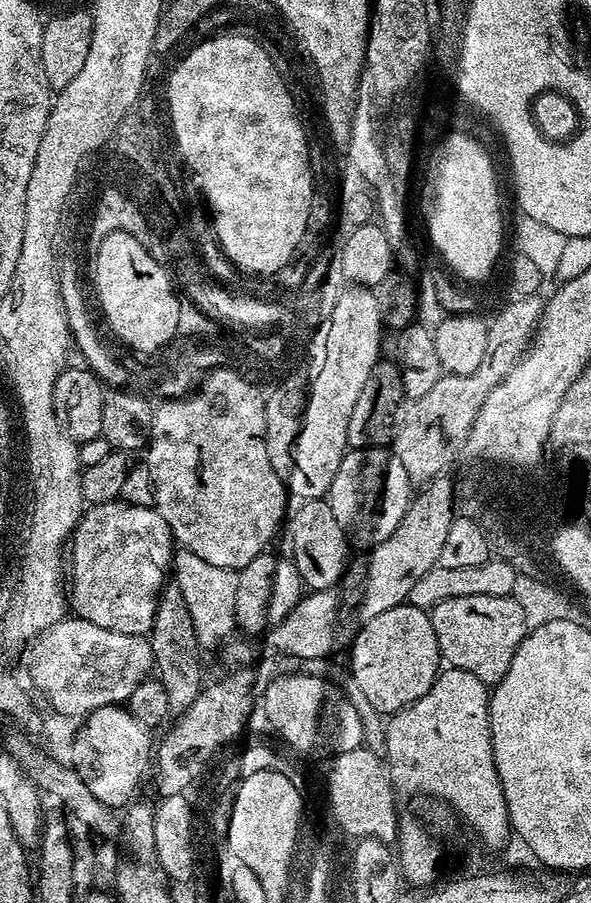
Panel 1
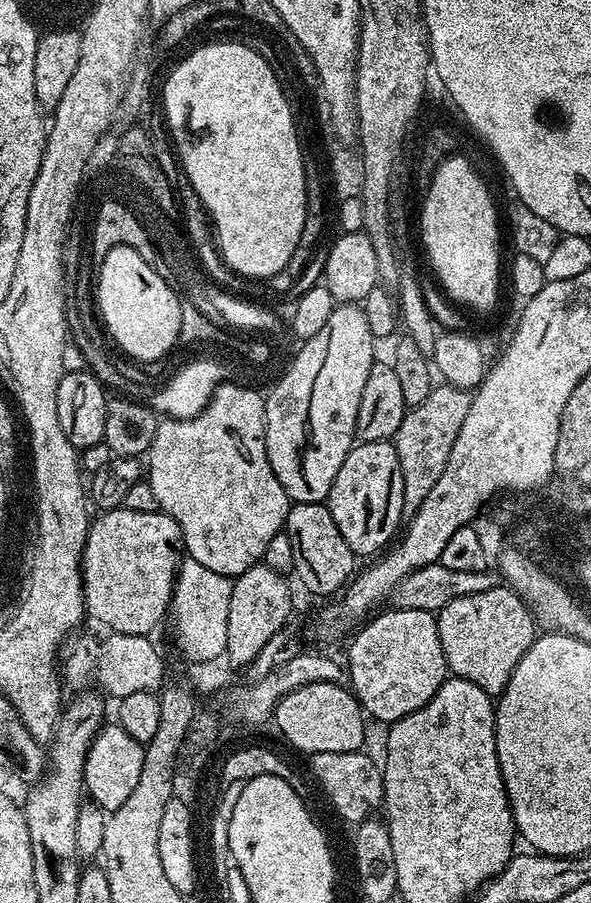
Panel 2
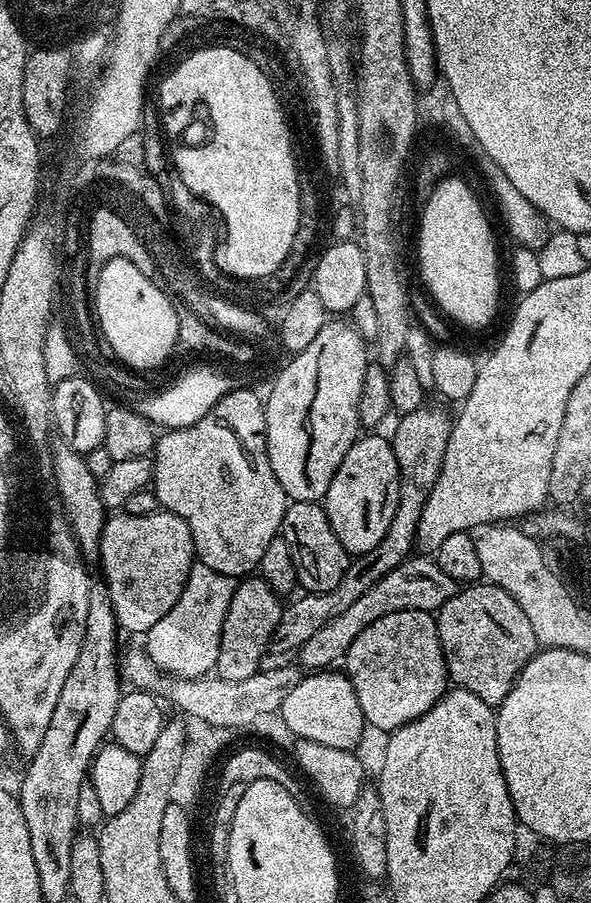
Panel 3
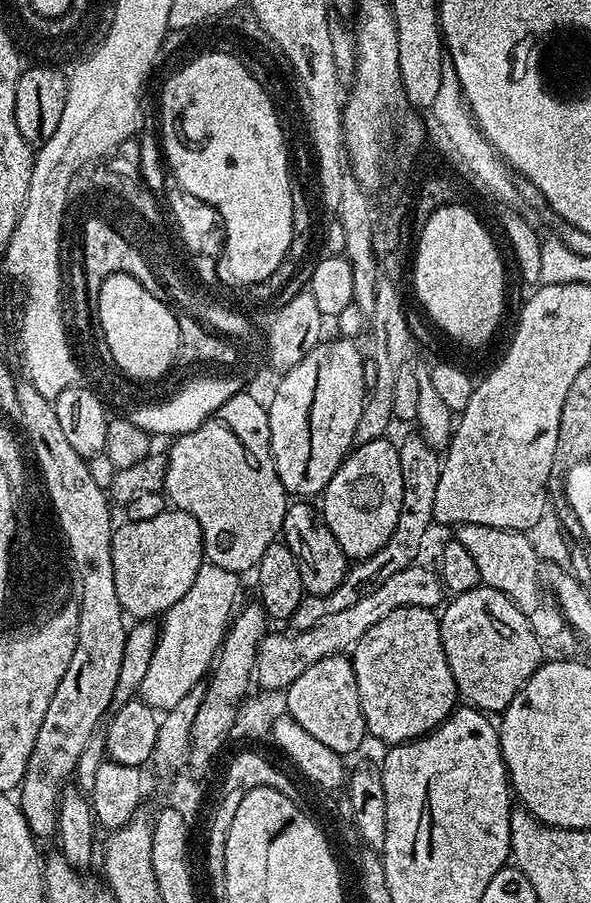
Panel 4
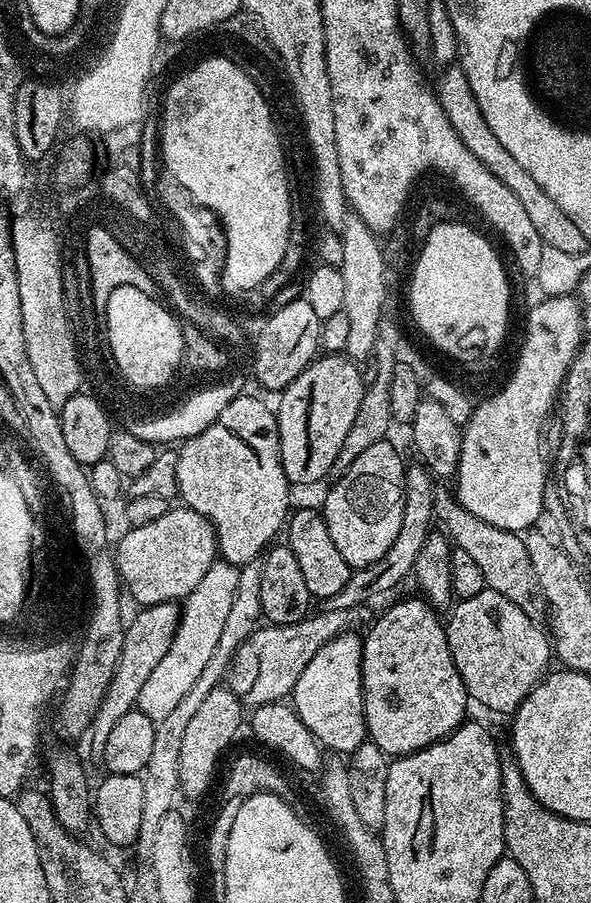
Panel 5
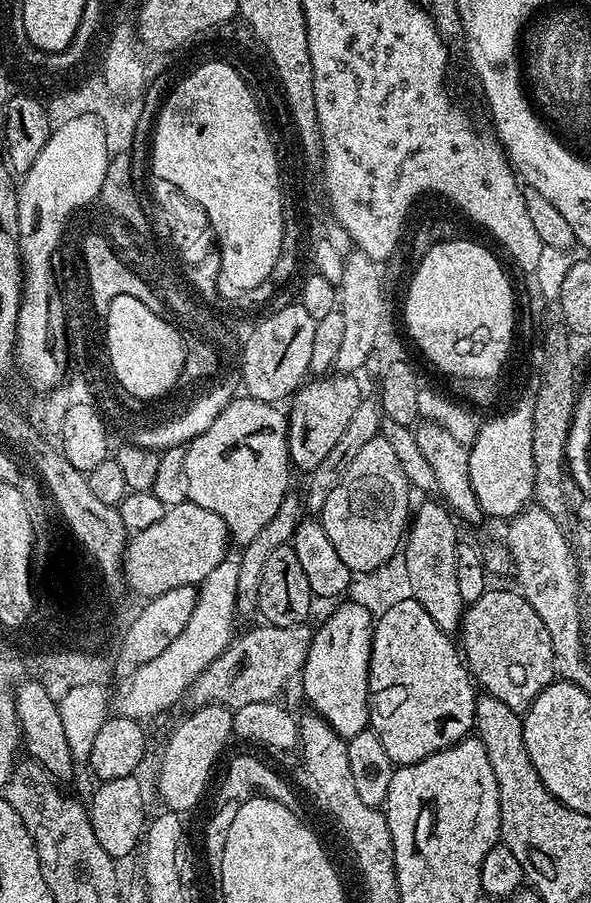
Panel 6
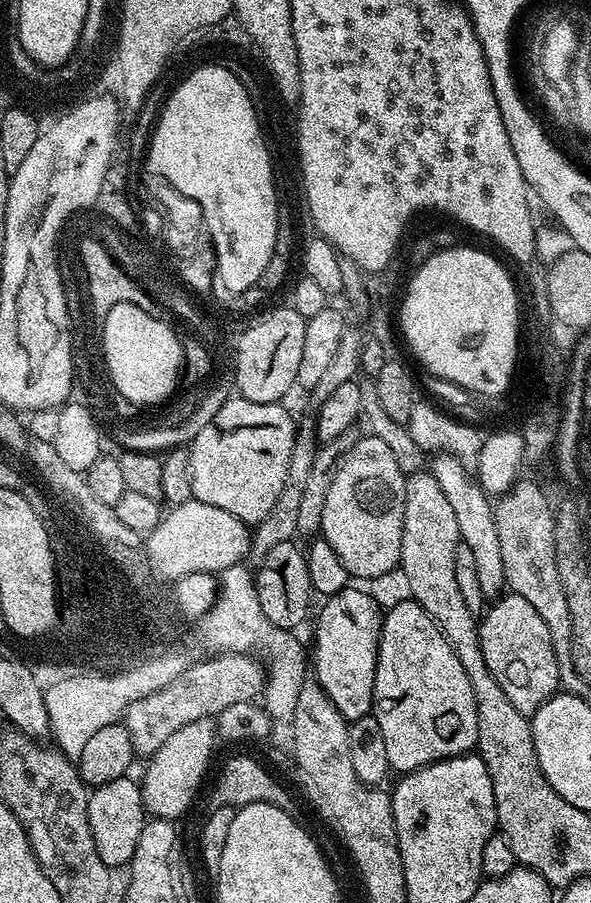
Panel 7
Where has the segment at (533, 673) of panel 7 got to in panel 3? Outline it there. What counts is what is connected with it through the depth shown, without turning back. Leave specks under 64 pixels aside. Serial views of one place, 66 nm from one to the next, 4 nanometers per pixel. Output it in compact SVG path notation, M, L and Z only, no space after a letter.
M477 582L456 591L454 598L442 605L435 617L444 665L448 668L451 683L455 687L470 690L470 694L482 698L482 702L499 706L506 694L510 694L521 670L538 651L534 626L530 626L530 618L522 614L522 606L518 606L518 602L514 602L506 590L487 582Z

